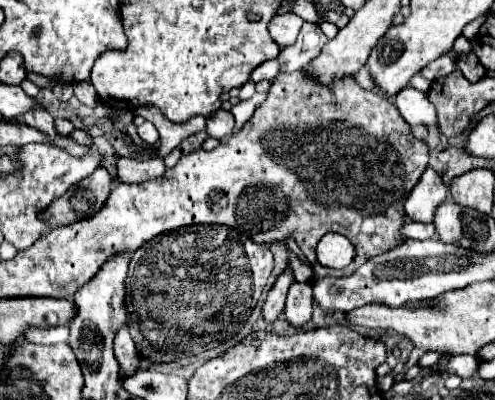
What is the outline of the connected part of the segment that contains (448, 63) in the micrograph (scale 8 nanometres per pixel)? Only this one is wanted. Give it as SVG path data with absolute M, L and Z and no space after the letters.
M442 55L442 57L438 57L436 61L432 61L430 65L426 65L426 69L422 69L420 75L424 75L424 77L430 79L430 81L434 81L434 79L438 79L438 77L446 77L446 75L450 75L454 69L456 69L454 57L450 57L450 55Z

